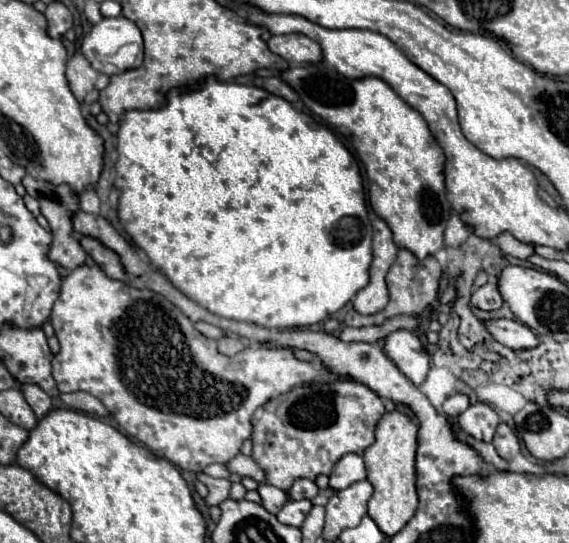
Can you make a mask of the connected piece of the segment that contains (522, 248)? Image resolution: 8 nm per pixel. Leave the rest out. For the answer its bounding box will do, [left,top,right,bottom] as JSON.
[494,233,534,261]

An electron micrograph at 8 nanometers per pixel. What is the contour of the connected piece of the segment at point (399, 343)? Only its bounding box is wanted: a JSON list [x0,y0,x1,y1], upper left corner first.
[384,329,430,385]

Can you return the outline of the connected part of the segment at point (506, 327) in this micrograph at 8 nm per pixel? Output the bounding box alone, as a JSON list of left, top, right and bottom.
[486,319,538,349]

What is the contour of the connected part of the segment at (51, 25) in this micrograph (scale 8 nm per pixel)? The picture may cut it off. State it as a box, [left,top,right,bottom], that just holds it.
[44,1,72,39]

